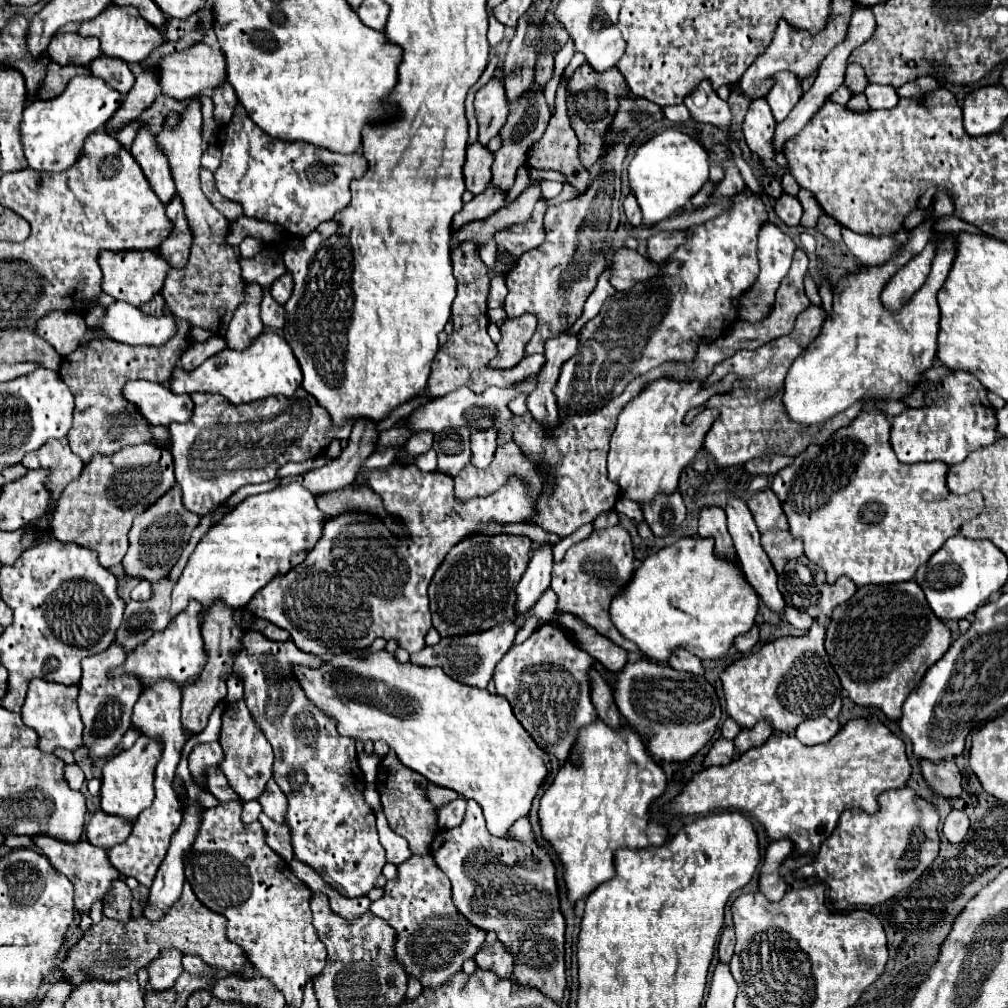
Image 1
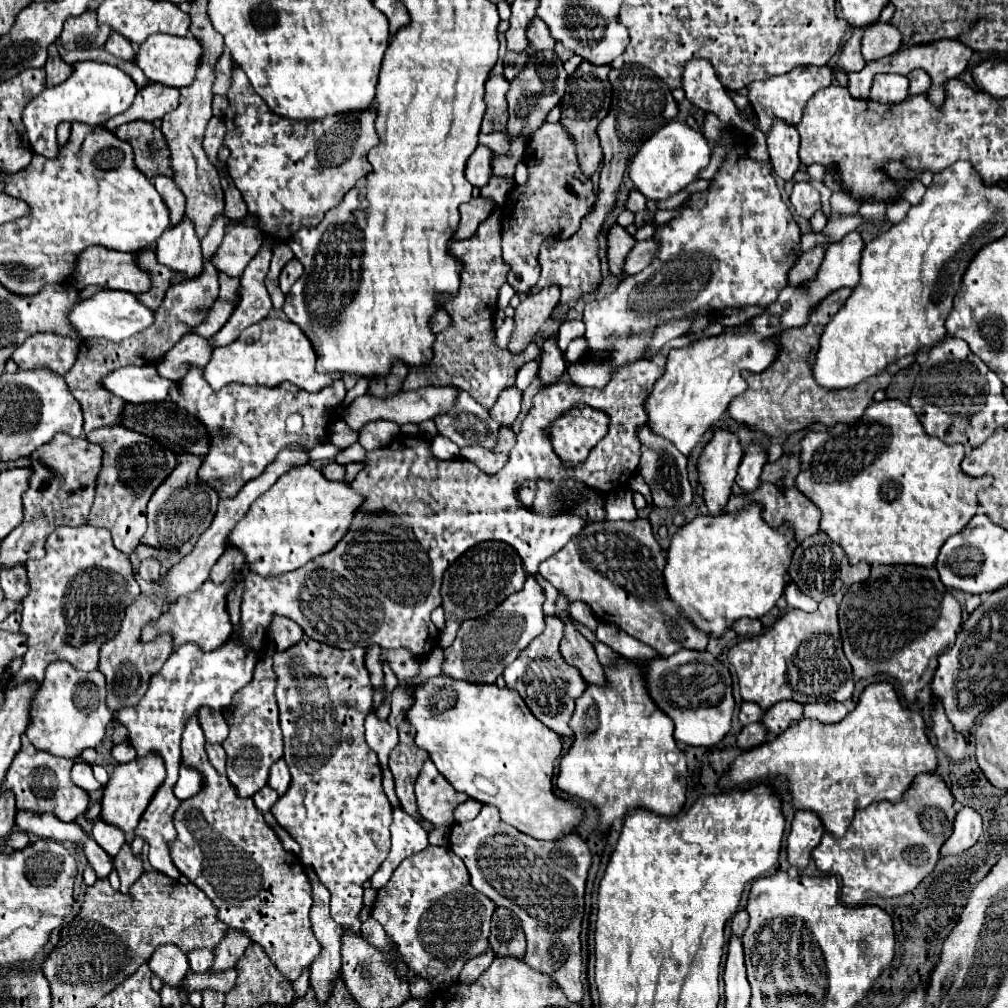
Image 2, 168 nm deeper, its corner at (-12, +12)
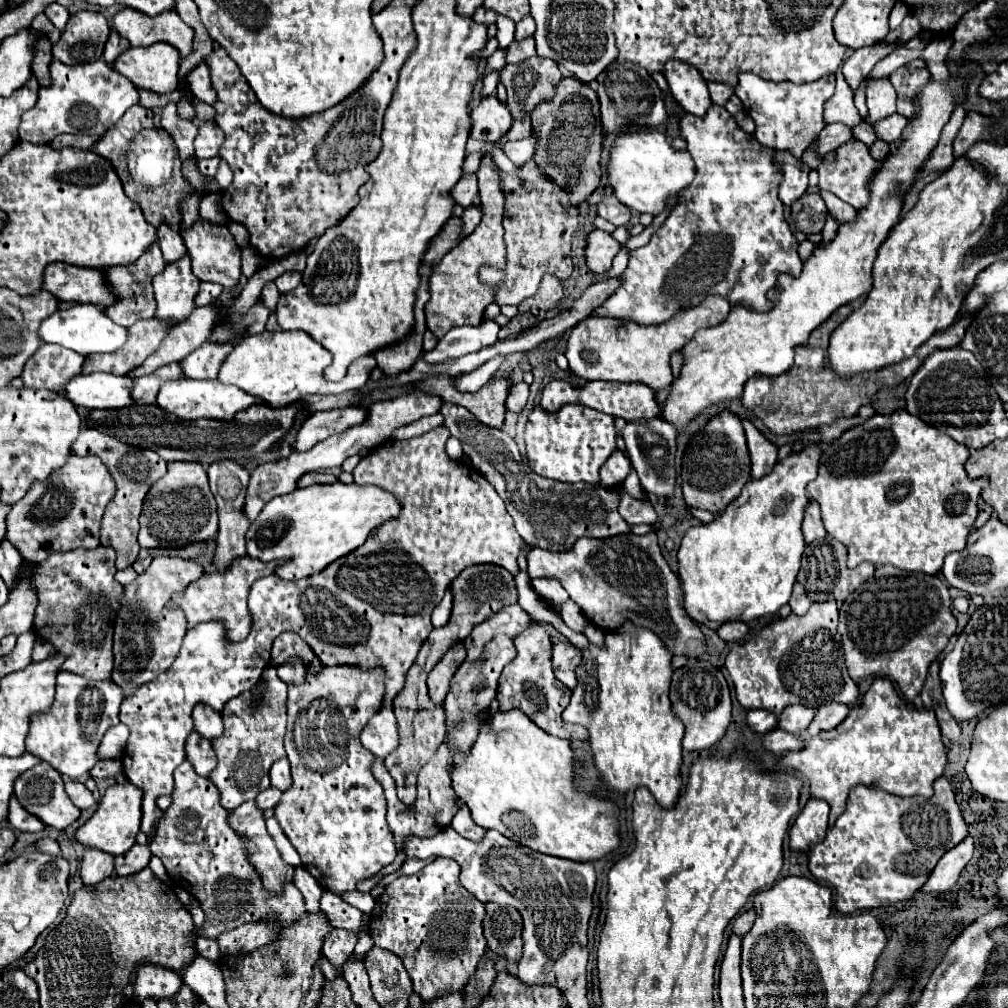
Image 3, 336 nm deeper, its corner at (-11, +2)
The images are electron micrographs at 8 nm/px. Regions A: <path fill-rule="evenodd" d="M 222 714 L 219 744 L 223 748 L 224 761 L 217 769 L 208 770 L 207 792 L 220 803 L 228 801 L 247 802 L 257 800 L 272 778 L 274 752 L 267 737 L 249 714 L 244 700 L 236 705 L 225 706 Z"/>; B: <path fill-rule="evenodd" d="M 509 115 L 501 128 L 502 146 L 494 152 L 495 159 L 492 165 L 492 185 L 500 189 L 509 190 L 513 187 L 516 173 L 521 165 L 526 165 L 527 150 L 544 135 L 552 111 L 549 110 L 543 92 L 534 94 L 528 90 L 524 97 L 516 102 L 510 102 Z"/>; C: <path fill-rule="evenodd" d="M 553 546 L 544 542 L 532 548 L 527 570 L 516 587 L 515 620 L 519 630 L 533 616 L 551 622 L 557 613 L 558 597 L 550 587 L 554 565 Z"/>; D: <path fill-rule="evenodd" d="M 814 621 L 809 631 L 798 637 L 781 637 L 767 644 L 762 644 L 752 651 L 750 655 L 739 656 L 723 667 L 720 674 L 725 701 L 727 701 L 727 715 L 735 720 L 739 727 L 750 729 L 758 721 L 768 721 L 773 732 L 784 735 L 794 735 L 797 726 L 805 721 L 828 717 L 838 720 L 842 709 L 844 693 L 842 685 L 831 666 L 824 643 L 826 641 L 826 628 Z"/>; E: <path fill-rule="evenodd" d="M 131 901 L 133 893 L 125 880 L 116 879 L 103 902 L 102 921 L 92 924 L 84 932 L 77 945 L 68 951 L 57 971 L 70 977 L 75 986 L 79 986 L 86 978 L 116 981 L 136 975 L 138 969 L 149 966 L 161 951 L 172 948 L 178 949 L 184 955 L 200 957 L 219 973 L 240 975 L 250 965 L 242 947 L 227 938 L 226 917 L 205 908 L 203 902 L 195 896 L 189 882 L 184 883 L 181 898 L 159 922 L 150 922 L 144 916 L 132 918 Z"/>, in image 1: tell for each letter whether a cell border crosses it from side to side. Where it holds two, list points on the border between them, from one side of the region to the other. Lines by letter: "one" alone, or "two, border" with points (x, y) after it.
A: two, border (218, 767), (229, 786), (242, 801)
B: one
C: two, border (549, 587), (526, 611), (520, 612), (517, 615)
D: one
E: two, border (103, 916), (121, 922), (127, 922), (131, 917)

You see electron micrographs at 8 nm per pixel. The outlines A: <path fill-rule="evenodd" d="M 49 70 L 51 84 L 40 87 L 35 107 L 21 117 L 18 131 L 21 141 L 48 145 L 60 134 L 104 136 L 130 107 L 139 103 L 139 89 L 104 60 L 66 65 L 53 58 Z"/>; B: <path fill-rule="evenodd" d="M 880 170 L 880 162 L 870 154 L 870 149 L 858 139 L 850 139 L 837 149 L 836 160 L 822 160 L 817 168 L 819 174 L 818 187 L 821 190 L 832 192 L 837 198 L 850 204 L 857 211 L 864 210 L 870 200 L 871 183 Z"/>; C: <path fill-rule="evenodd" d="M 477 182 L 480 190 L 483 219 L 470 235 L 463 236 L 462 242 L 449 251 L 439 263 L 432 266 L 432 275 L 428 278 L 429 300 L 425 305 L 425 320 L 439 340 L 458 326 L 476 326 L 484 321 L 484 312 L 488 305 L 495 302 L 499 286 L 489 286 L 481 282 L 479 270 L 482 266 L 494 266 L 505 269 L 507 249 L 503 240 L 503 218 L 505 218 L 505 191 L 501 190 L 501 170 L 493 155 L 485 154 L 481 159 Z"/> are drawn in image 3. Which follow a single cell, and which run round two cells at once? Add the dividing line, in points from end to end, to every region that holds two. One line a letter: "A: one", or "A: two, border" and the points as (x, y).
A: one
B: one
C: one

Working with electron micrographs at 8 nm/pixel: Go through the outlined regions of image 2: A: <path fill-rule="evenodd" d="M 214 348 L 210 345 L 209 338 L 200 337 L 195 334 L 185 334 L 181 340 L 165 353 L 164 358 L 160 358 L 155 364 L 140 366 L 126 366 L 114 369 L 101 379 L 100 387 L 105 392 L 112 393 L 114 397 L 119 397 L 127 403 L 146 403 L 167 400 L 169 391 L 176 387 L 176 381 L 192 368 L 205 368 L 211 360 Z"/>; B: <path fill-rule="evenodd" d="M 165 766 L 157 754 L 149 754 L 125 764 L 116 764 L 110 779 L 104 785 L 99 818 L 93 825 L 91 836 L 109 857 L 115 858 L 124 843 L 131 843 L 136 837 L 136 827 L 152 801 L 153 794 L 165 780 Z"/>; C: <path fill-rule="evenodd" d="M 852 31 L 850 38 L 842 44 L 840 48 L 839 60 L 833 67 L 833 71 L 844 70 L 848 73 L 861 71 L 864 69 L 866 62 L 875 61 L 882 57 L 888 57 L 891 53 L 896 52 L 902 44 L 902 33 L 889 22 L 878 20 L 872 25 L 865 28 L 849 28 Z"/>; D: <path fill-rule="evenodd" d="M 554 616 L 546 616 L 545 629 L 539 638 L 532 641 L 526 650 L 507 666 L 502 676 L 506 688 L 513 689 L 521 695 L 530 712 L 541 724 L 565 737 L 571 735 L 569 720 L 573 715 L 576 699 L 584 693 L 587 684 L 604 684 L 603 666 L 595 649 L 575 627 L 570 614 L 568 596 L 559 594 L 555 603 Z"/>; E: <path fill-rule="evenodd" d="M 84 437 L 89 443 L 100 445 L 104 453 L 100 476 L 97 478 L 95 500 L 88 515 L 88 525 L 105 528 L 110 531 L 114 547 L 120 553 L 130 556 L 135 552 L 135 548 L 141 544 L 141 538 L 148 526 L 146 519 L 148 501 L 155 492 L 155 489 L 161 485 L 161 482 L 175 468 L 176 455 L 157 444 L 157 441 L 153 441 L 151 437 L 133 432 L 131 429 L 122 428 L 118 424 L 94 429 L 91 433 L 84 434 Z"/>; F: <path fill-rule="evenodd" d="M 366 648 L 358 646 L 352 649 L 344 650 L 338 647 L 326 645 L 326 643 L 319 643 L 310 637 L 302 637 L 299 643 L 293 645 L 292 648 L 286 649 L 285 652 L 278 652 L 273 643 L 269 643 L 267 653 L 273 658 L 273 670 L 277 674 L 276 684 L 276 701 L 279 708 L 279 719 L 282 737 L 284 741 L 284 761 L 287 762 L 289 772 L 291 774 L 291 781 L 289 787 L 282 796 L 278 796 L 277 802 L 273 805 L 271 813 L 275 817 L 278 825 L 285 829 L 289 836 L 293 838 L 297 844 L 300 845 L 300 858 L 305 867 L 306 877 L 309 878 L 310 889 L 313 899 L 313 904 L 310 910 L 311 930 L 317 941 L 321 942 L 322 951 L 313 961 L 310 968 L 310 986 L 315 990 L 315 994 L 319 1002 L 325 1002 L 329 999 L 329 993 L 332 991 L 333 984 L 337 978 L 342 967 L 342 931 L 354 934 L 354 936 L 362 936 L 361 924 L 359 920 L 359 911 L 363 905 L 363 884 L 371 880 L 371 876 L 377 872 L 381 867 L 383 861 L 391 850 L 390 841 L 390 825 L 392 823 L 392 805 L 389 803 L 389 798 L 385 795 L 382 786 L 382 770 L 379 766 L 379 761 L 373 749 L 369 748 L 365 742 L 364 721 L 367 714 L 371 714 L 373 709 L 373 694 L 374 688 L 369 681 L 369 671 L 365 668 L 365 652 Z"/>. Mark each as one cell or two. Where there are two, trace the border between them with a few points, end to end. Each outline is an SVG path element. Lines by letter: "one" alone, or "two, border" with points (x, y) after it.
A: two, border (154, 364), (154, 368), (160, 376), (175, 382)
B: two, border (99, 818), (116, 827), (126, 842)
C: two, border (864, 28), (860, 36), (859, 49), (865, 62)
D: two, border (553, 616), (563, 626), (563, 636), (558, 644), (560, 657), (575, 668), (587, 683)
E: one
F: two, border (305, 867), (309, 866), (328, 890), (330, 916), (344, 930)

